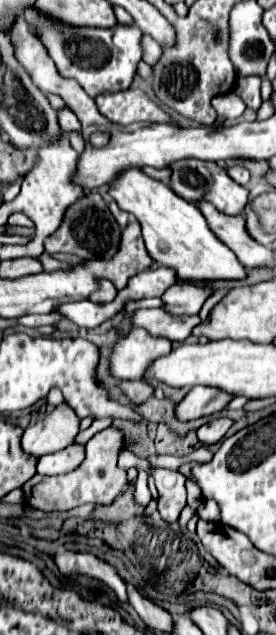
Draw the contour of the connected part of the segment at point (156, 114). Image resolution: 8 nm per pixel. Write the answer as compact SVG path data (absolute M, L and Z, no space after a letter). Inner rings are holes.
M142 90L106 92L96 98L96 104L110 122L118 122L118 124L172 122L170 116Z

